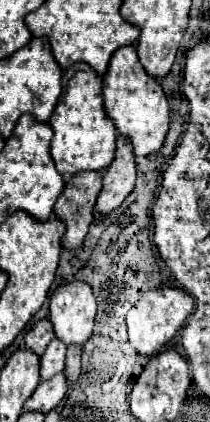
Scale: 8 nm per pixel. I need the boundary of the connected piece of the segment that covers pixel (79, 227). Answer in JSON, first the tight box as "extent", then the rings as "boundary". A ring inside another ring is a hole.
{"extent":[55,170,103,248],"boundary":[[[83,170],[67,178],[67,184],[55,204],[57,218],[67,222],[67,232],[61,238],[65,248],[79,248],[93,222],[93,206],[101,190],[103,174],[99,170]]]}

